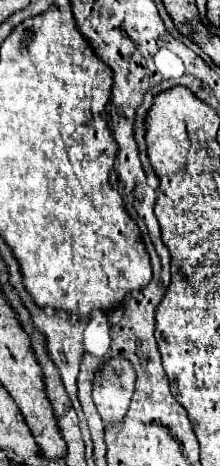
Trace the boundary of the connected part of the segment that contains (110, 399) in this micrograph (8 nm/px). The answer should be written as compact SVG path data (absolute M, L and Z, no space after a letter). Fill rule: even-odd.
M122 357L108 359L96 373L92 397L106 427L124 425L124 413L134 393L134 381L136 371L132 363Z

